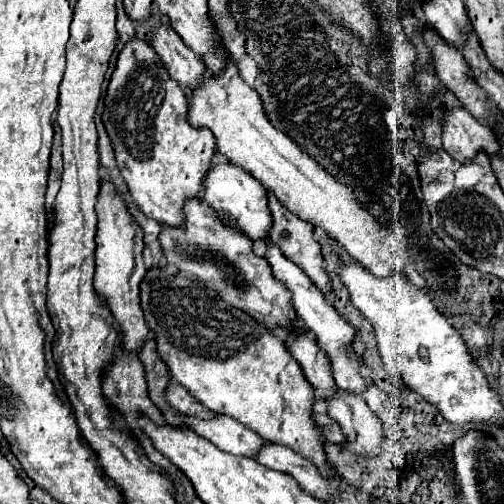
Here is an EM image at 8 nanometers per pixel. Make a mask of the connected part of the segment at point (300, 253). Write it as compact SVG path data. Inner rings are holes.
M267 193L267 201L269 201L269 209L271 209L271 215L273 215L273 229L271 229L271 241L283 251L283 255L293 261L295 265L299 265L305 275L323 291L323 295L329 295L331 293L331 281L323 269L323 257L321 257L321 247L319 243L315 241L313 237L313 225L299 219L297 215L291 215L291 211L287 211L277 199L275 195Z

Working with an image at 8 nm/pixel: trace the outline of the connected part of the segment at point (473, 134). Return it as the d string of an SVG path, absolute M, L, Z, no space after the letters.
M447 107L443 119L443 149L459 163L471 161L479 153L491 157L499 151L499 141L491 129L473 119L463 107Z

